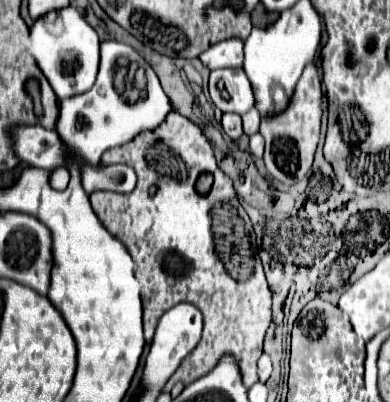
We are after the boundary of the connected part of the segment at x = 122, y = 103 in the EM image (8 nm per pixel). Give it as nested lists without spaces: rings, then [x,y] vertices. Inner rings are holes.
[[[105,41],[101,43],[101,67],[93,89],[89,89],[83,95],[73,95],[61,101],[61,117],[59,117],[57,131],[61,139],[71,147],[71,151],[75,151],[75,155],[87,159],[89,163],[99,163],[101,155],[107,149],[125,145],[127,141],[131,141],[135,135],[143,131],[157,129],[171,111],[173,107],[169,97],[165,95],[155,71],[143,61],[143,57],[125,43]],[[135,65],[143,67],[145,85],[137,93],[133,91],[121,93],[119,87],[127,89],[129,85],[133,85],[133,73],[137,69]]]

